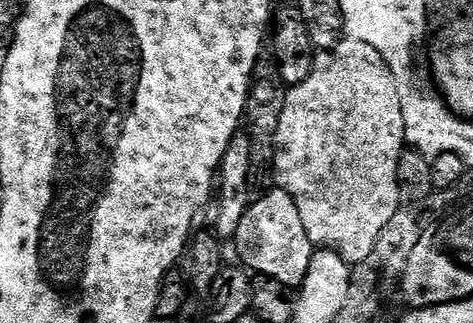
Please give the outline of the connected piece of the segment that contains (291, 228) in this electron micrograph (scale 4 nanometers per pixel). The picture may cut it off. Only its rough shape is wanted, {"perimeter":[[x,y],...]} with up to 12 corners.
{"perimeter":[[275,186],[248,203],[233,245],[255,276],[297,290],[313,246]]}

